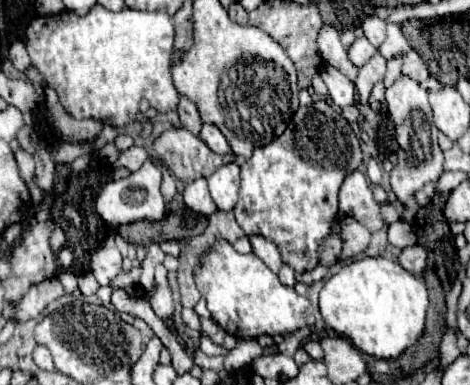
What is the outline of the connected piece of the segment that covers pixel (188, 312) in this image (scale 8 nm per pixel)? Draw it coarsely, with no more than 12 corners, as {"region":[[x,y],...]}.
{"region":[[194,308],[182,310],[182,322],[188,328],[202,330]]}

